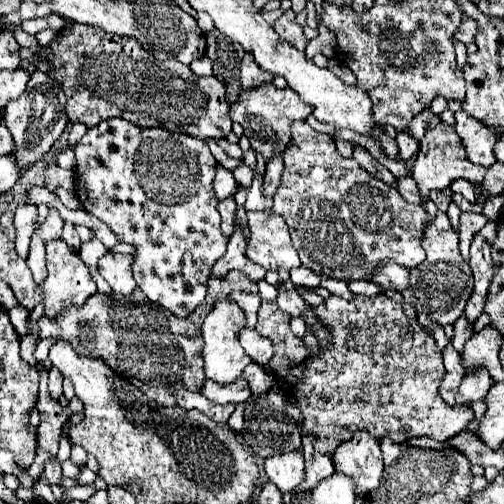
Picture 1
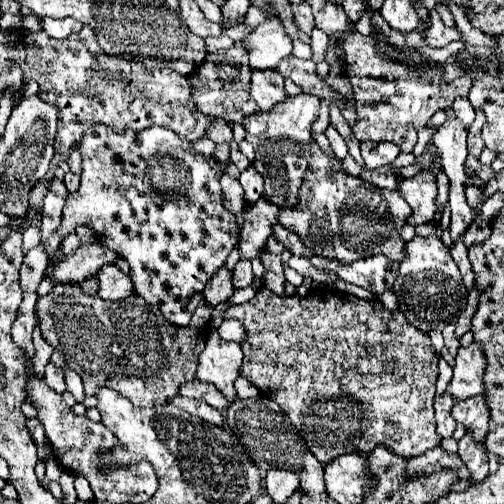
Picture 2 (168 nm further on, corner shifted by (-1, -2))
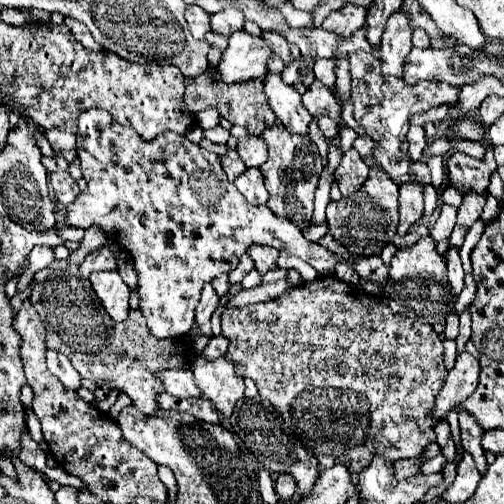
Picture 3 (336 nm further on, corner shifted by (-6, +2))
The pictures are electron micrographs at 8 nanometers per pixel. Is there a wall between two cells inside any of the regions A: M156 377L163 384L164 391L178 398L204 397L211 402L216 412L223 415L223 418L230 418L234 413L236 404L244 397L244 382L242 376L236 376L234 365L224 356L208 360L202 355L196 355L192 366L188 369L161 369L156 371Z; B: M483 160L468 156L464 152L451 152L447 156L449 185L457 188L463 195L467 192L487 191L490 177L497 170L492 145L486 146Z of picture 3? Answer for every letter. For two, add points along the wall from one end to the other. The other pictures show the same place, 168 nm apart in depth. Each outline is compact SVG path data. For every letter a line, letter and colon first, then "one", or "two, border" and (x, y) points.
A: two, border (190, 367), (194, 385), (201, 395)
B: one

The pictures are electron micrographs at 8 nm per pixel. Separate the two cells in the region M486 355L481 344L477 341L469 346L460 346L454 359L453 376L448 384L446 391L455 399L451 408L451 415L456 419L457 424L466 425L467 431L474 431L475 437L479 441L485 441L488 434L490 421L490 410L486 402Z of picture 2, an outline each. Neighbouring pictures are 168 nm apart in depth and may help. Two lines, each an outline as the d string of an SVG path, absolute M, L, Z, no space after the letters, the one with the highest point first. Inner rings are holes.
M477 341L469 346L460 346L454 359L453 376L446 391L457 400L486 393L486 355Z
M485 393L455 401L451 415L457 424L466 425L467 431L474 431L479 441L485 441L491 424Z

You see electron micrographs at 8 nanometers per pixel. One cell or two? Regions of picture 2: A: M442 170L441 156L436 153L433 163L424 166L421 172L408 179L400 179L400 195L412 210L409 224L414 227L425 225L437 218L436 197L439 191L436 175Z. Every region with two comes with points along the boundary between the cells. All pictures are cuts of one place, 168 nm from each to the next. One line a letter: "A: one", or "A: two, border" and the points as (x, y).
A: one

